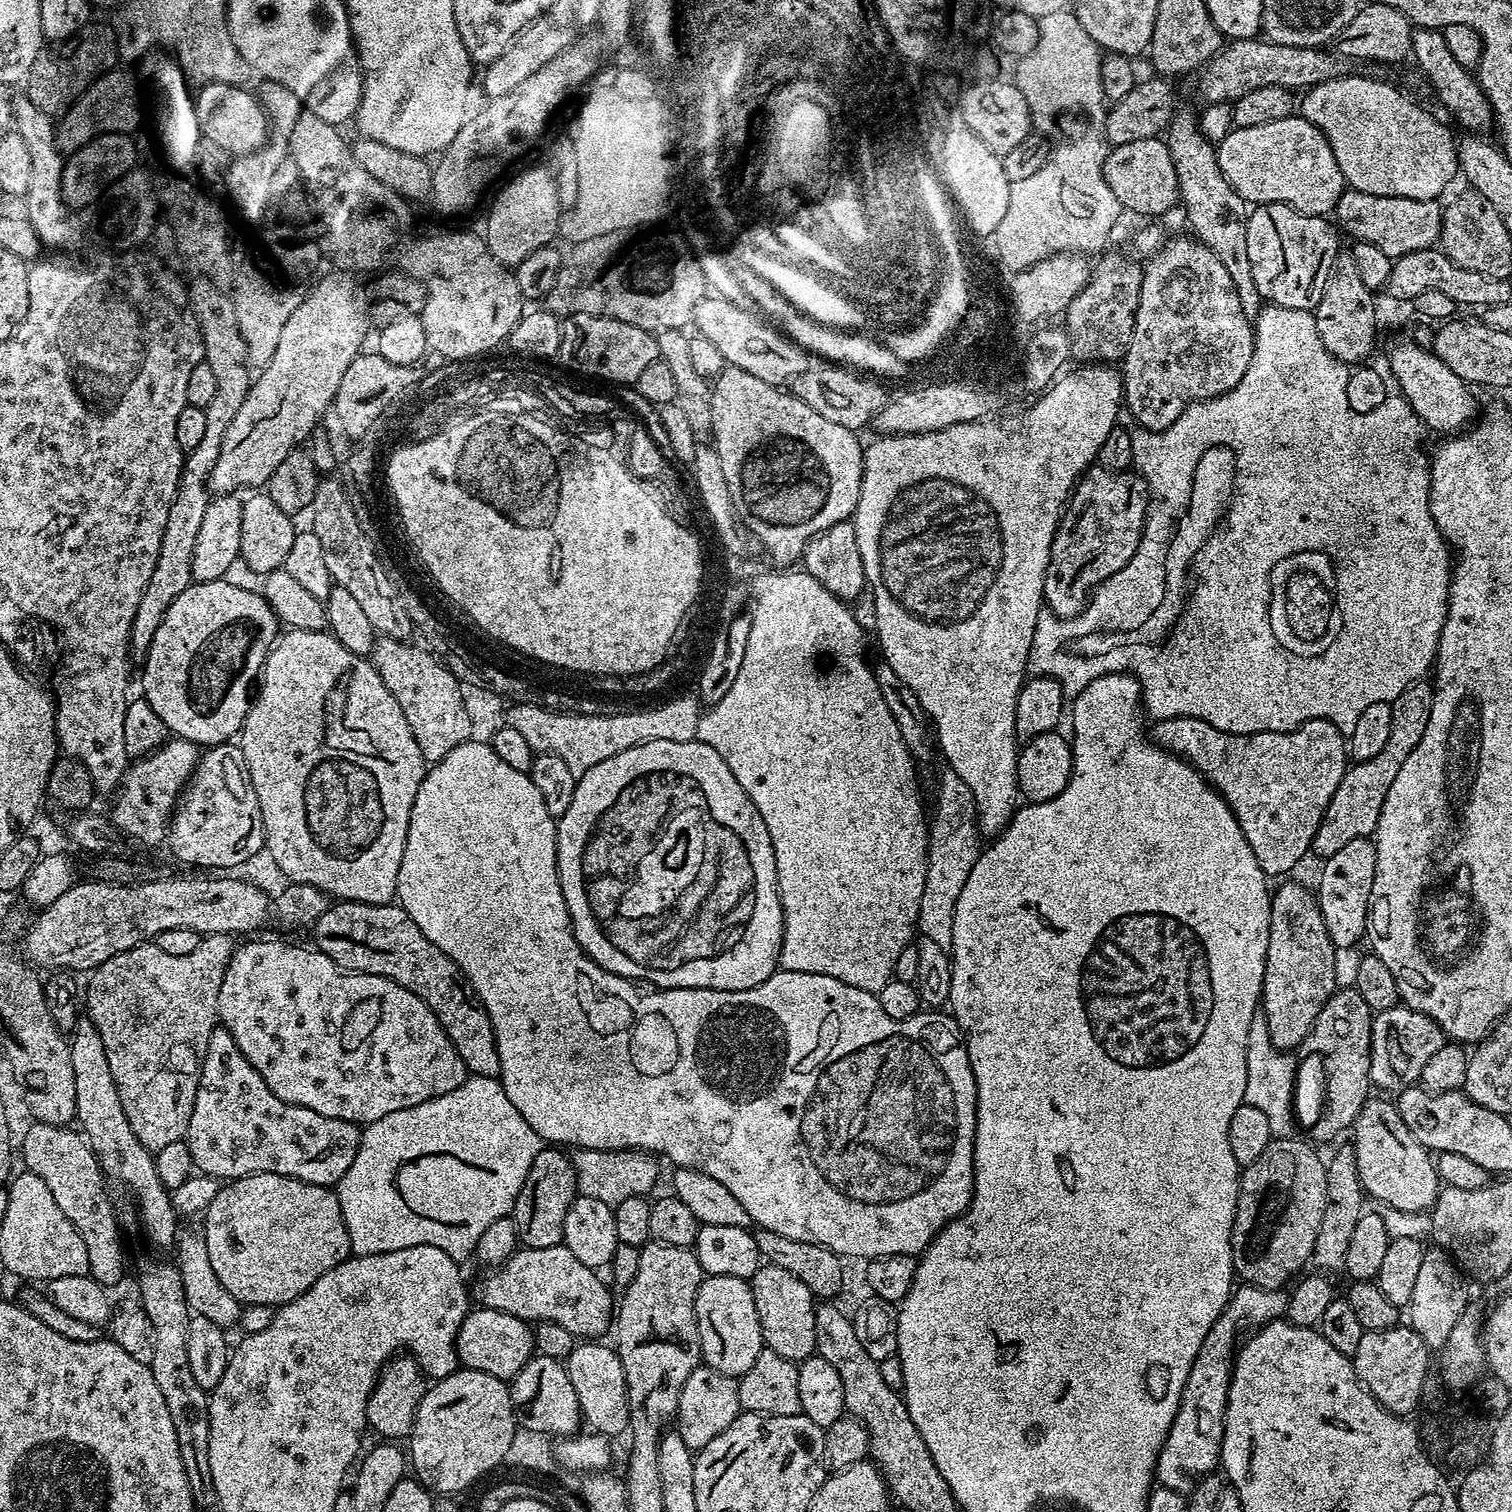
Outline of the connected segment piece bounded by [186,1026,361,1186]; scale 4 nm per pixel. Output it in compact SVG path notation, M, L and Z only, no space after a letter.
M223 1026L210 1034L186 1137L197 1173L227 1182L265 1172L335 1186L358 1154L360 1134L361 1129L350 1122L282 1102Z

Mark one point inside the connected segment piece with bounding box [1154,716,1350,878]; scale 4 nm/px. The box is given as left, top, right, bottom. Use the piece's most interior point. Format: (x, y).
(1278, 784)

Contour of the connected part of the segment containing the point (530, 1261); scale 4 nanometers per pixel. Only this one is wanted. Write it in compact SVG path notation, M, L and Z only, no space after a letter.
M563 1243L545 1248L521 1247L513 1252L508 1260L499 1266L486 1271L480 1280L480 1289L475 1289L476 1296L481 1305L486 1308L493 1308L506 1314L514 1314L514 1318L522 1318L529 1322L547 1322L557 1324L565 1330L570 1330L578 1338L600 1338L604 1331L609 1331L614 1320L614 1296L613 1289L600 1281L601 1273L590 1266L582 1266L574 1254L565 1248Z

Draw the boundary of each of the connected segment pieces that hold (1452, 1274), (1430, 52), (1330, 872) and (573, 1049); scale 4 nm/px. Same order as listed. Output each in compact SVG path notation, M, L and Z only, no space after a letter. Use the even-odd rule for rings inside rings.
M1432 1244L1425 1249L1413 1287L1413 1297L1406 1309L1406 1318L1409 1318L1409 1327L1426 1342L1429 1349L1441 1349L1457 1325L1458 1318L1467 1311L1468 1288L1464 1280L1465 1275L1444 1248Z
M1417 27L1412 34L1412 56L1419 68L1426 74L1431 86L1438 94L1441 104L1465 127L1464 130L1482 134L1493 125L1492 107L1481 90L1479 81L1447 49L1443 31ZM1472 76L1472 77L1471 77Z
M1354 838L1354 842L1342 846L1338 854L1329 856L1323 861L1324 869L1320 872L1318 899L1322 918L1326 922L1326 930L1337 950L1352 948L1359 940L1365 939L1368 930L1370 890L1374 886L1377 862L1376 845L1369 838Z
M479 739L467 740L465 744L451 751L446 758L437 760L424 773L422 786L418 788L418 794L414 798L414 806L410 812L410 830L406 834L406 850L402 854L402 866L398 870L398 886L396 887L396 900L400 907L418 922L418 930L442 950L460 968L465 980L476 994L476 999L486 1010L486 1014L492 1023L494 1038L498 1046L498 1062L500 1063L500 1084L506 1090L506 1098L510 1098L514 1110L530 1122L530 1130L538 1134L541 1141L552 1146L568 1146L573 1144L573 1149L592 1149L594 1151L618 1151L620 1149L639 1150L647 1154L659 1154L668 1156L672 1166L676 1168L693 1168L702 1170L702 1174L710 1174L710 1178L718 1178L738 1202L746 1209L749 1221L756 1228L765 1228L774 1234L783 1234L785 1238L794 1238L794 1242L810 1242L820 1244L828 1248L841 1258L848 1256L885 1256L886 1254L906 1254L919 1257L921 1252L928 1249L928 1243L939 1234L954 1218L958 1218L968 1209L974 1190L974 1130L976 1129L976 1083L968 1057L968 1046L965 1037L960 1031L955 1016L944 1010L921 1010L916 1015L905 1020L895 1020L882 1010L875 992L858 990L858 986L846 986L846 982L838 982L838 978L830 978L826 974L806 974L805 972L786 972L777 970L766 982L754 986L750 990L738 990L737 992L723 992L713 988L666 988L652 990L652 993L639 992L637 985L625 976L614 974L602 966L598 966L582 950L582 946L576 941L576 935L572 933L572 919L566 906L566 898L562 894L560 875L556 865L556 820L546 810L546 802L542 802L542 794L538 786L534 786L531 775L526 772L514 770L507 762L502 762L498 754L492 748L491 743L479 744Z

